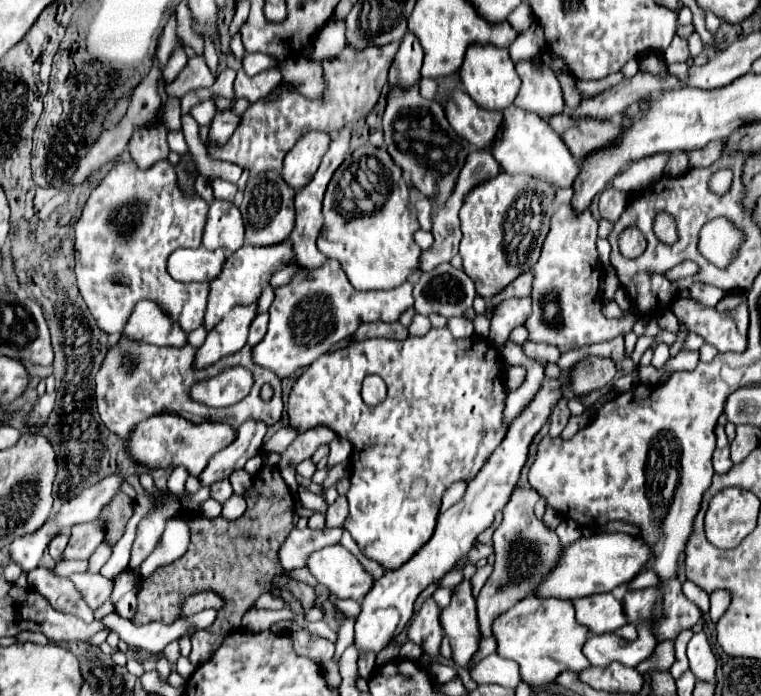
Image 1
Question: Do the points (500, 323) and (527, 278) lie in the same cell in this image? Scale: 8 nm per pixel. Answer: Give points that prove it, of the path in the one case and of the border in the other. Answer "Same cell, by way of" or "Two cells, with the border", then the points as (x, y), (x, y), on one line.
Two cells, with the border (490, 316), (491, 310), (494, 310), (494, 307), (499, 302), (504, 301), (504, 299), (512, 297), (520, 298), (531, 296)

